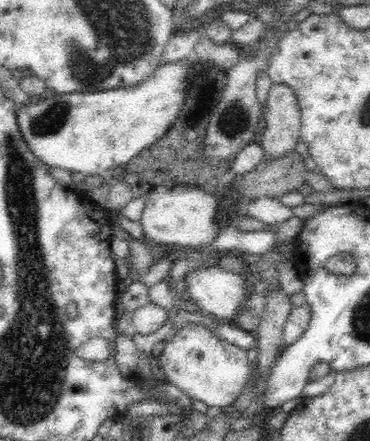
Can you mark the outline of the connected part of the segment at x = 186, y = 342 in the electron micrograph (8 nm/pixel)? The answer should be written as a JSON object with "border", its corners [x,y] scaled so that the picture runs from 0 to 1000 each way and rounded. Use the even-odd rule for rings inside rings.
{"border":[[[500,737],[462,773],[443,778],[430,825],[451,866],[562,921],[608,923],[630,914],[678,855],[668,794],[600,773],[554,737]]]}

